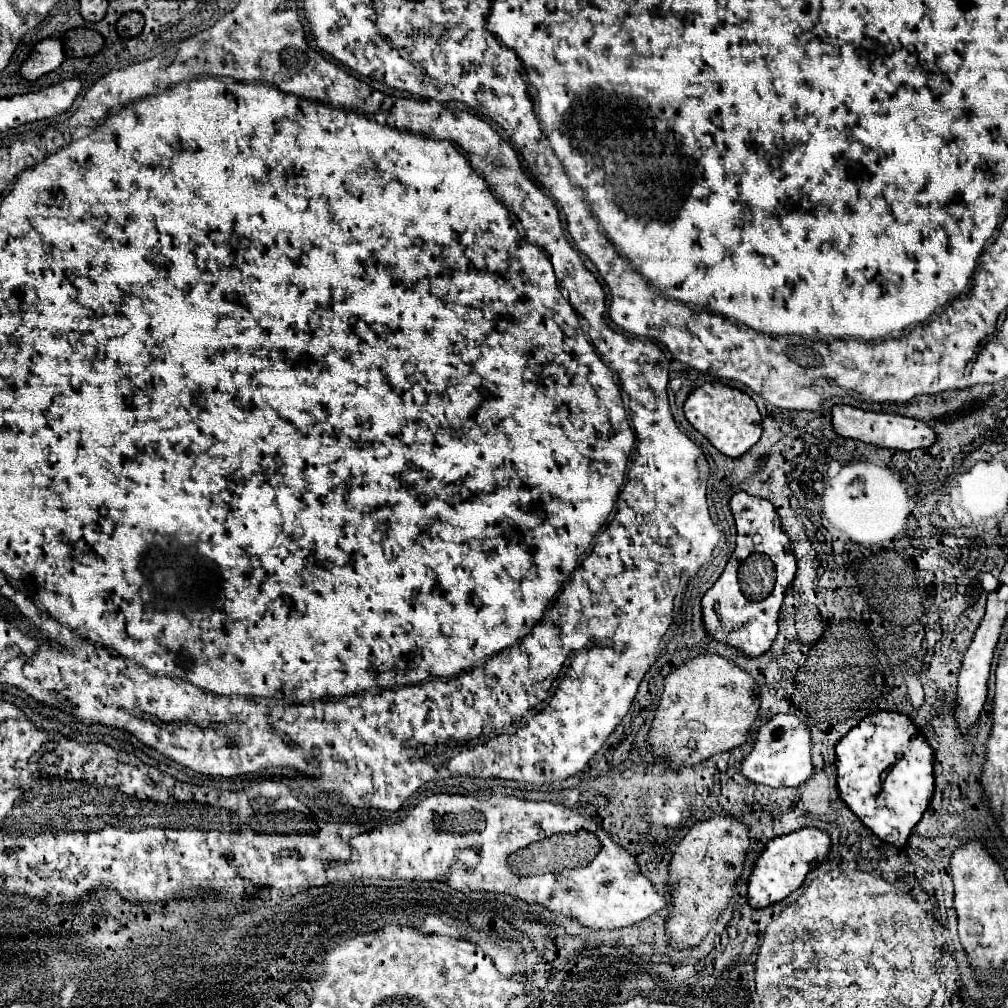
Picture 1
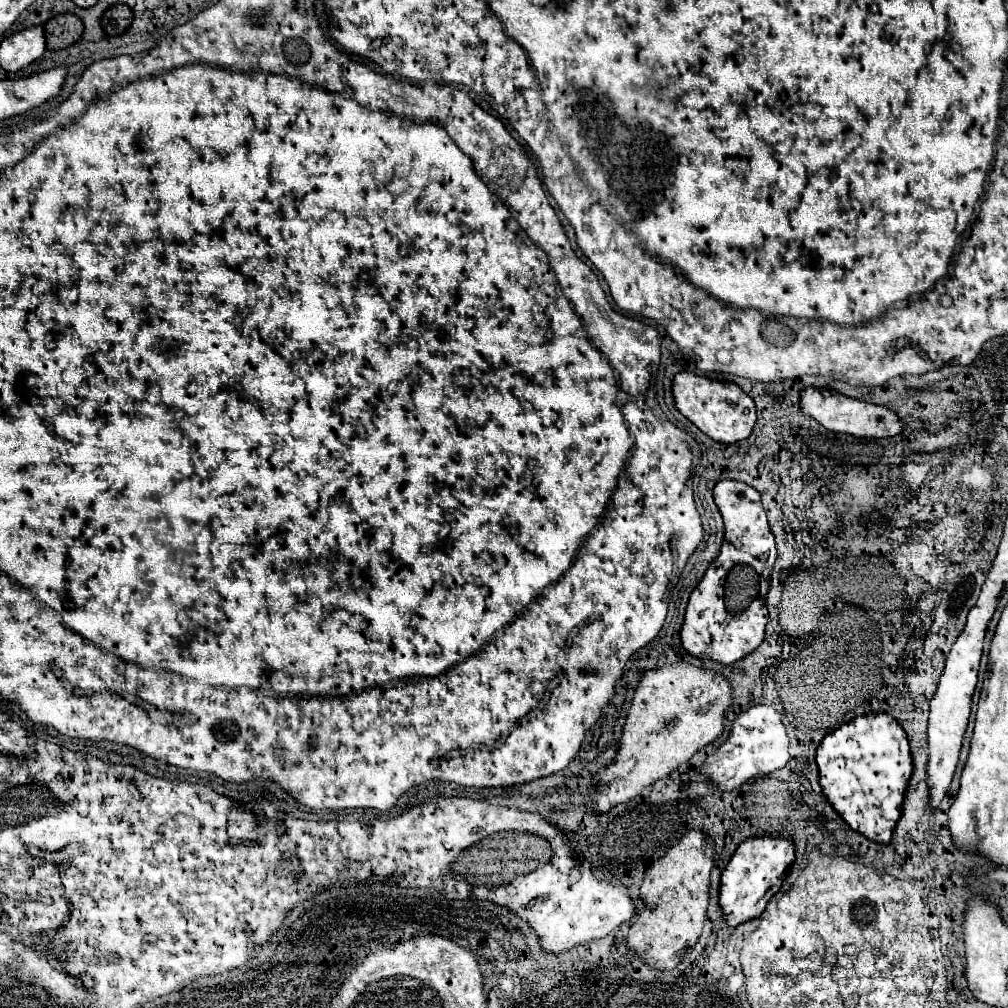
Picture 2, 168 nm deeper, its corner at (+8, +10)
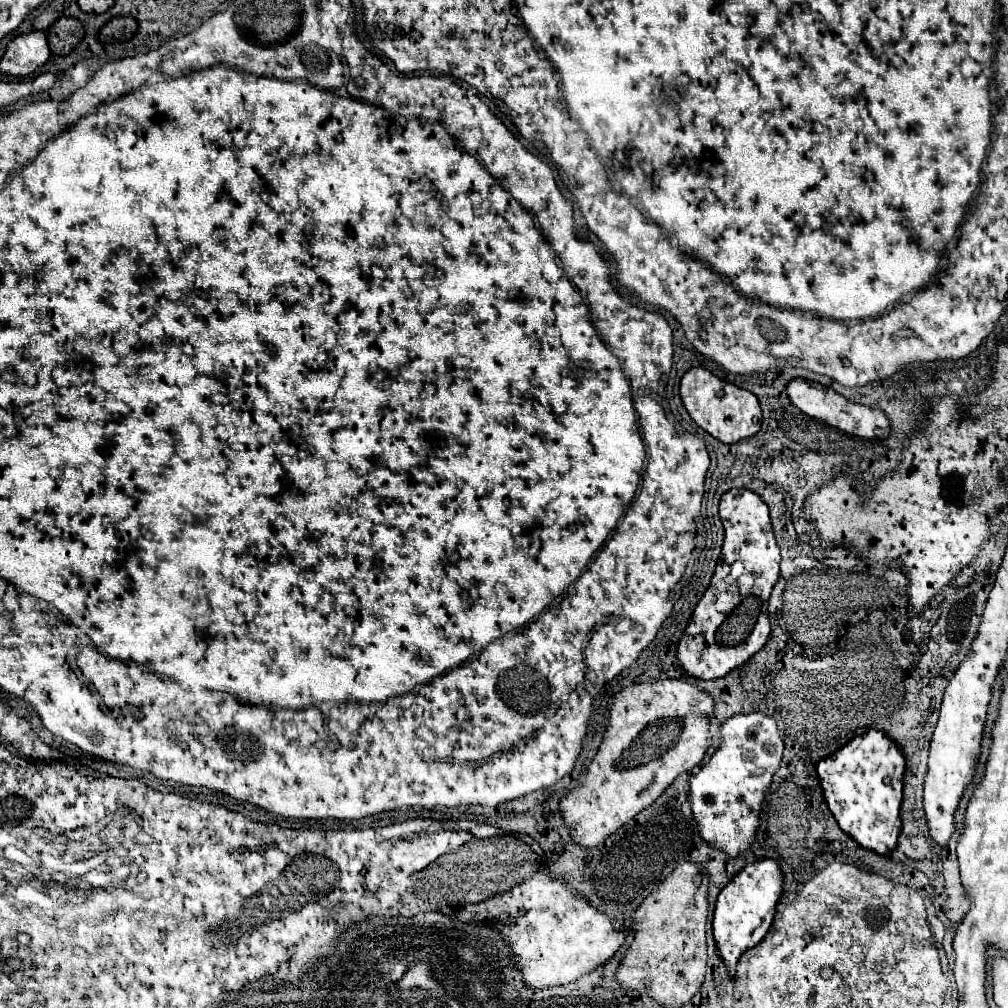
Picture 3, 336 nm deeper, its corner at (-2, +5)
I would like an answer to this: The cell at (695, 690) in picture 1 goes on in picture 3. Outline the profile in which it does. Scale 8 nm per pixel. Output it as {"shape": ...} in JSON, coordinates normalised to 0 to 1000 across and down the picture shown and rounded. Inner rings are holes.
{"shape":[[[653,675],[627,679],[615,688],[603,694],[603,718],[597,728],[597,738],[583,758],[581,774],[565,784],[556,794],[556,806],[567,833],[577,841],[589,841],[607,829],[615,819],[627,813],[633,806],[643,802],[653,790],[671,774],[673,768],[685,766],[692,760],[700,748],[704,736],[702,720],[706,710],[708,694],[704,688],[692,685],[688,679],[679,675]]]}

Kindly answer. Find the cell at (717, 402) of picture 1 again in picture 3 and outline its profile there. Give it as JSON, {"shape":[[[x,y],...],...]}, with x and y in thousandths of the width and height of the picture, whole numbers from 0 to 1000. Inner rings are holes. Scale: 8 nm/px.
{"shape":[[[685,365],[677,373],[675,393],[677,393],[677,399],[683,407],[683,411],[687,413],[687,417],[696,427],[700,427],[702,431],[706,431],[708,435],[712,435],[718,440],[728,440],[736,435],[744,435],[754,427],[756,407],[754,407],[752,395],[738,385],[732,385],[720,377],[714,377],[700,365]]]}

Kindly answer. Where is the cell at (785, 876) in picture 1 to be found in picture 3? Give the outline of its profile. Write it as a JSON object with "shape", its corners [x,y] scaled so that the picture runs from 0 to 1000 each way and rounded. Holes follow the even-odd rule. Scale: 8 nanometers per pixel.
{"shape":[[[756,851],[752,855],[742,857],[730,871],[712,887],[706,925],[714,950],[718,952],[724,970],[730,966],[732,950],[750,938],[766,919],[766,911],[770,905],[770,897],[776,885],[776,865],[768,853]]]}

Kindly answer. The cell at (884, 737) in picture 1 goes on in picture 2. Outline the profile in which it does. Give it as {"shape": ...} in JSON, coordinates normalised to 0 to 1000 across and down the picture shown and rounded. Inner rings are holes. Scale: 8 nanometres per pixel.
{"shape":[[[881,707],[853,709],[815,733],[810,757],[815,785],[831,809],[861,832],[883,836],[905,771],[905,747],[895,719]]]}

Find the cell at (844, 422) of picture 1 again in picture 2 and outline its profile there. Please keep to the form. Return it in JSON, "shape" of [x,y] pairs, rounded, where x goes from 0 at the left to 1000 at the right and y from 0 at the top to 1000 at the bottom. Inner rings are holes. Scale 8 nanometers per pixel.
{"shape":[[[802,384],[796,388],[794,402],[796,402],[798,410],[802,410],[815,424],[819,424],[821,428],[827,428],[827,430],[841,430],[847,434],[869,436],[869,434],[887,434],[897,428],[897,418],[887,408],[873,404],[873,402],[867,402],[867,400],[859,400],[853,396],[833,392],[829,388],[815,388],[810,384]]]}

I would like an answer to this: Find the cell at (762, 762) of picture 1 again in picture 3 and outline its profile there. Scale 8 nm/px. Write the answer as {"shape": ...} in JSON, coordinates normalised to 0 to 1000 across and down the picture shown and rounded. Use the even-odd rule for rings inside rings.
{"shape":[[[754,706],[722,712],[716,722],[716,736],[706,752],[685,770],[685,802],[698,835],[716,843],[722,851],[740,849],[754,821],[758,788],[764,782],[768,766],[774,762],[778,736],[770,716]]]}

